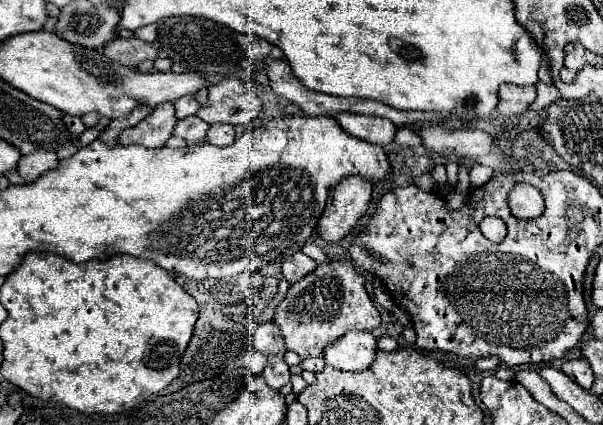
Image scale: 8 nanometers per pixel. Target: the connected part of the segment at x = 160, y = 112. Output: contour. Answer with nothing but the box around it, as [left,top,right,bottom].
[121,102,177,148]

